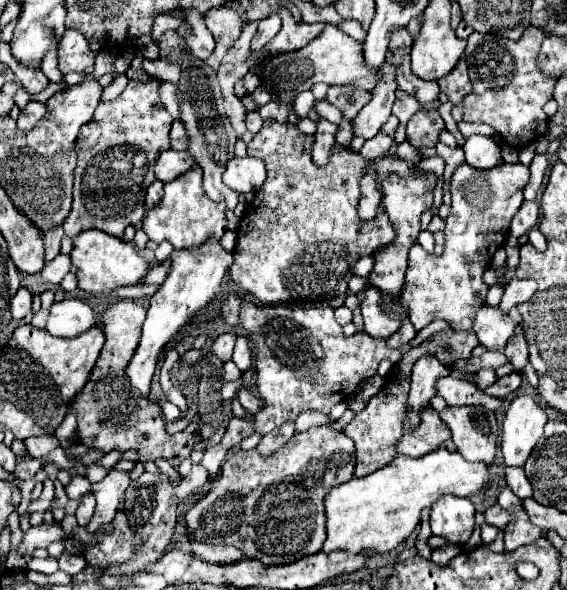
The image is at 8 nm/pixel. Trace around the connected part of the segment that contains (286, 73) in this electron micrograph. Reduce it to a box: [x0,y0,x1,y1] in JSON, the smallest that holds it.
[251,25,381,99]

